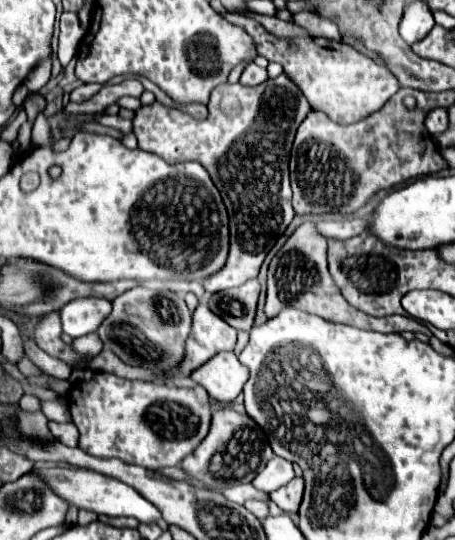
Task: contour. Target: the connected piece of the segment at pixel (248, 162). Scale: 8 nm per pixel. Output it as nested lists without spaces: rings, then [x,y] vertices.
[[[287,74],[259,86],[219,84],[209,98],[209,114],[199,120],[191,114],[153,102],[141,106],[133,120],[139,148],[161,156],[169,164],[197,160],[213,178],[229,212],[227,264],[203,280],[205,292],[221,292],[257,278],[263,258],[295,216],[289,186],[289,152],[299,124],[311,104]]]

